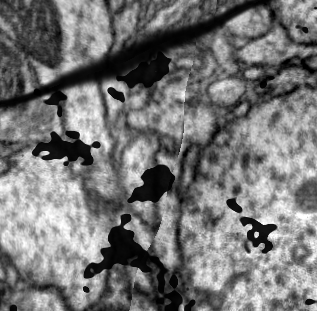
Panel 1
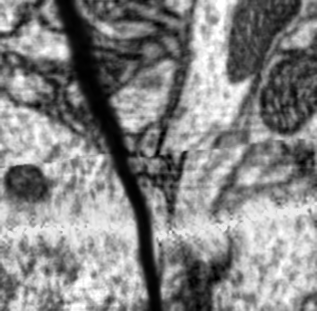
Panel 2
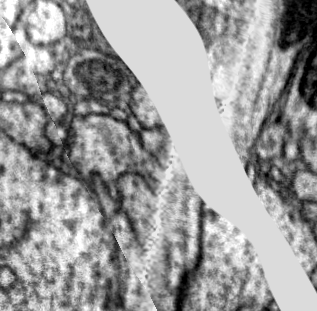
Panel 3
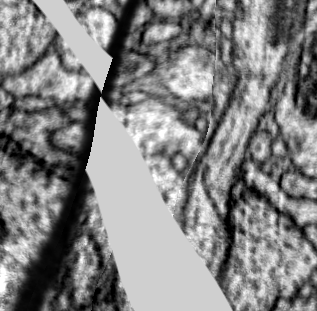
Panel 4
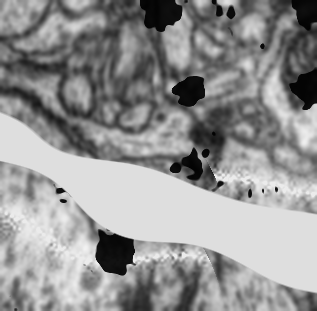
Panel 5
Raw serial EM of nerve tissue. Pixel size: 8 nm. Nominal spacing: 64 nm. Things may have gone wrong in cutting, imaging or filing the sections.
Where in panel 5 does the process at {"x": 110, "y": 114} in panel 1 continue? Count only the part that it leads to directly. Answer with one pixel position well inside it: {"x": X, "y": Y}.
{"x": 213, "y": 87}

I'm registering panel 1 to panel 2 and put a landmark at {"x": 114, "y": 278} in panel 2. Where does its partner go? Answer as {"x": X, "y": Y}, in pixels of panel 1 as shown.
{"x": 236, "y": 291}

